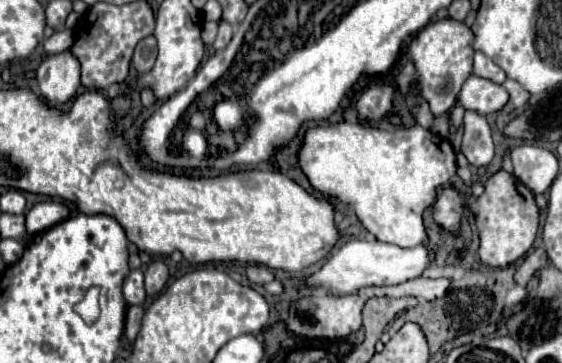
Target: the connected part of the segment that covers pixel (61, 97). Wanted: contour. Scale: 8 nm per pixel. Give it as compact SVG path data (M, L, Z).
M69 52L47 56L37 68L41 98L51 106L61 106L77 94L81 78L79 60Z

